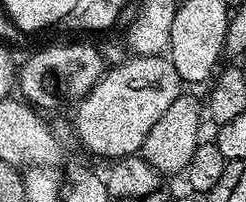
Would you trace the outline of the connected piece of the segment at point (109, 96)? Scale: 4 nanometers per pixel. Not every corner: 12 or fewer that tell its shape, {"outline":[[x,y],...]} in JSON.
{"outline":[[165,56],[126,58],[76,105],[97,156],[140,153],[182,95]]}

